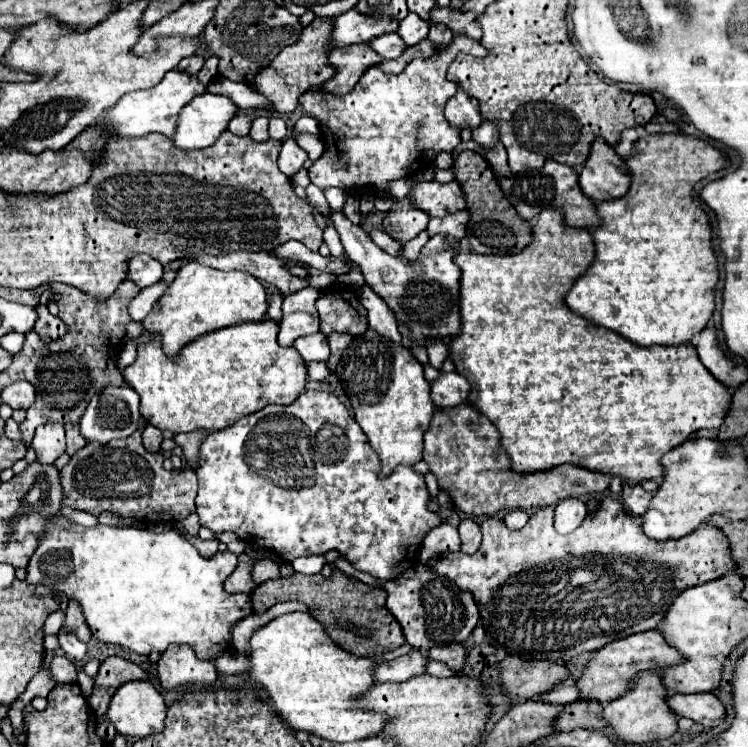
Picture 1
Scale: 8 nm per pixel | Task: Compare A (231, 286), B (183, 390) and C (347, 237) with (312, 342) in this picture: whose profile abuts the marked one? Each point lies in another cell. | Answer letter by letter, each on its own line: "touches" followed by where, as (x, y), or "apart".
A: apart
B: touches (299, 354)
C: apart

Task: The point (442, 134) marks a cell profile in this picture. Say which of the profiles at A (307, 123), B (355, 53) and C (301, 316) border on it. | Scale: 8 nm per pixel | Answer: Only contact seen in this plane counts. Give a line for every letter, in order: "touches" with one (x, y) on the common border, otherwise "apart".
A: touches (316, 121)
B: touches (352, 88)
C: apart

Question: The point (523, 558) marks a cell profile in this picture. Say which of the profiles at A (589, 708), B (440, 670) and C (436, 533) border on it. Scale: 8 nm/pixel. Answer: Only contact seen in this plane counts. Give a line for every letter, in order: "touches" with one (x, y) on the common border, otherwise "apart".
A: apart
B: apart
C: touches (450, 551)

